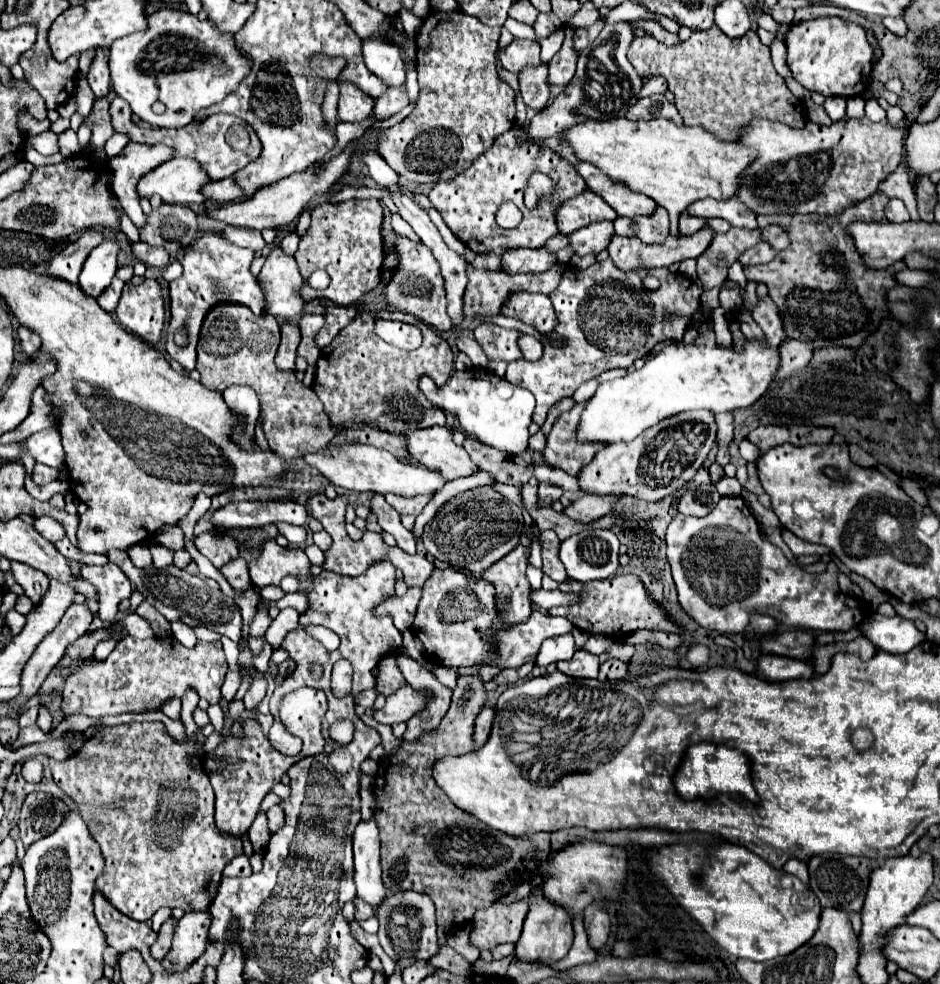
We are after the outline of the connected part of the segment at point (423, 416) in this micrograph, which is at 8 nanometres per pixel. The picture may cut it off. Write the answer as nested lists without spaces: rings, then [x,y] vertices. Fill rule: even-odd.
[[[364,312],[352,326],[346,326],[326,348],[322,348],[320,360],[316,364],[316,376],[314,376],[314,392],[318,392],[320,402],[324,404],[324,410],[328,410],[328,416],[336,428],[344,428],[348,422],[366,422],[372,426],[378,426],[380,430],[392,432],[392,434],[408,434],[418,428],[430,428],[430,426],[444,426],[446,416],[444,412],[438,412],[432,402],[428,402],[418,389],[421,376],[429,376],[438,387],[443,386],[450,378],[452,370],[452,350],[444,338],[440,338],[432,328],[428,328],[424,322],[420,322],[414,316],[406,316],[404,322],[410,322],[422,330],[422,346],[418,350],[406,352],[396,346],[390,346],[374,332],[374,320],[386,318],[386,312]]]

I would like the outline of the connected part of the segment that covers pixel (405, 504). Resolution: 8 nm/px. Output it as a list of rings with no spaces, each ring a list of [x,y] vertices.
[[[390,494],[390,506],[398,512],[398,514],[414,514],[418,516],[422,512],[422,508],[432,500],[434,494],[422,494],[422,496],[400,496],[400,494]]]

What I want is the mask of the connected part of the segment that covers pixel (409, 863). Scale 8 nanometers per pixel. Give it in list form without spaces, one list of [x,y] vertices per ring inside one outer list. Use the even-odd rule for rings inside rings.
[[[460,676],[454,688],[450,710],[442,718],[440,726],[436,730],[422,734],[416,742],[402,742],[396,754],[390,756],[390,762],[388,762],[388,756],[380,762],[378,774],[374,776],[374,794],[376,794],[374,820],[378,824],[380,842],[382,842],[380,852],[382,852],[384,886],[392,892],[414,890],[414,892],[428,894],[436,906],[436,924],[440,932],[448,932],[450,928],[468,922],[476,908],[492,906],[500,896],[506,896],[512,888],[516,888],[522,880],[530,876],[530,870],[526,870],[526,860],[536,854],[542,860],[552,850],[550,834],[540,832],[534,836],[518,838],[518,836],[492,830],[482,822],[474,822],[474,818],[468,816],[458,806],[454,806],[454,802],[444,794],[444,790],[440,790],[438,784],[432,780],[432,766],[438,758],[462,756],[476,750],[474,738],[472,738],[474,720],[478,712],[484,708],[486,700],[488,696],[480,676]]]

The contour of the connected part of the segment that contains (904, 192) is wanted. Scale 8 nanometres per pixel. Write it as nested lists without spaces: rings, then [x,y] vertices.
[[[900,164],[884,182],[880,182],[878,192],[886,194],[888,198],[900,198],[906,204],[906,208],[910,212],[910,218],[920,220],[918,210],[916,210],[916,198],[914,198],[914,192],[912,192],[910,170],[908,170],[906,164]]]

